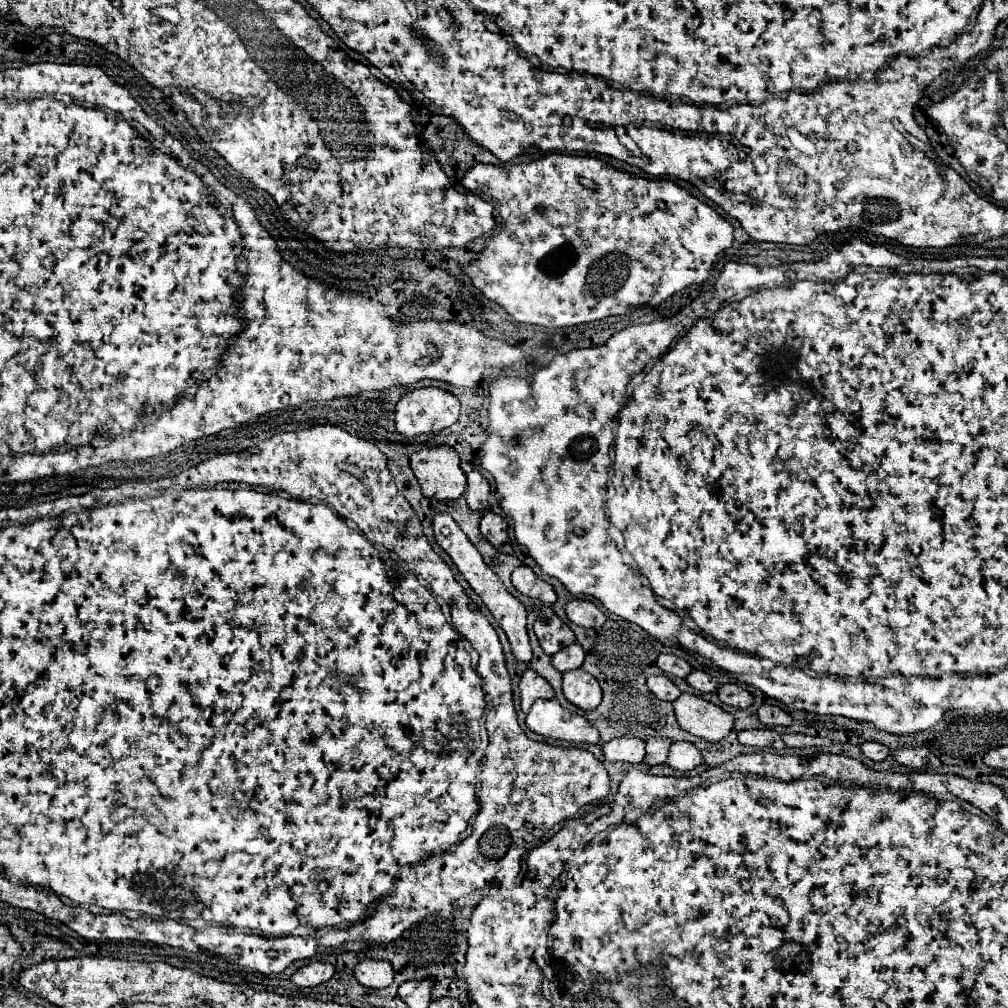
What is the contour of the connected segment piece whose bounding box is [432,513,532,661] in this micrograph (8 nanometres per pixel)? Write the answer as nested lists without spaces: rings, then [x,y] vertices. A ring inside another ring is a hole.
[[[436,513],[434,521],[432,521],[432,527],[434,527],[436,543],[450,555],[450,559],[454,561],[454,565],[458,567],[462,577],[478,593],[478,597],[484,601],[484,605],[490,609],[494,619],[500,623],[500,627],[508,635],[508,641],[512,645],[512,653],[516,655],[516,659],[518,661],[530,661],[532,659],[532,649],[530,649],[528,633],[526,633],[526,609],[524,609],[524,605],[514,595],[508,593],[508,589],[504,587],[500,577],[484,563],[482,555],[476,551],[476,547],[470,543],[470,539],[464,535],[464,531],[456,525],[456,521],[448,513]]]

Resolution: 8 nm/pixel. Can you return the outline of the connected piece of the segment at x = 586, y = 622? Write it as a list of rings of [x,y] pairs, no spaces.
[[[572,599],[566,605],[566,615],[572,623],[580,627],[600,627],[606,621],[606,615],[590,601]]]

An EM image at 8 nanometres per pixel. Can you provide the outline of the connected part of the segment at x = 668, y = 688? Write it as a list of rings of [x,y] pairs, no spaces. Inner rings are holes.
[[[666,675],[650,677],[650,679],[648,679],[648,689],[650,689],[660,701],[674,701],[674,699],[680,695],[678,687],[676,687]]]

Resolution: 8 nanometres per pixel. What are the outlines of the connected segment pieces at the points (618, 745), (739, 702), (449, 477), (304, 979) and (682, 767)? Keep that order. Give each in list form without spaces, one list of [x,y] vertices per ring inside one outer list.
[[[618,737],[602,747],[604,757],[608,761],[626,761],[626,763],[642,763],[644,759],[644,741],[634,737]]]
[[[734,683],[720,685],[718,697],[722,703],[726,703],[730,707],[738,707],[738,709],[746,709],[754,703],[754,697],[746,689],[742,689],[740,685],[734,685]]]
[[[448,445],[428,447],[410,455],[410,467],[428,499],[458,499],[466,487],[456,449]]]
[[[310,963],[310,965],[304,965],[302,969],[298,969],[290,981],[298,987],[314,987],[314,985],[320,985],[324,981],[328,981],[330,977],[334,975],[334,967],[330,963]]]
[[[672,743],[666,763],[676,771],[688,773],[702,763],[702,753],[692,743]]]

